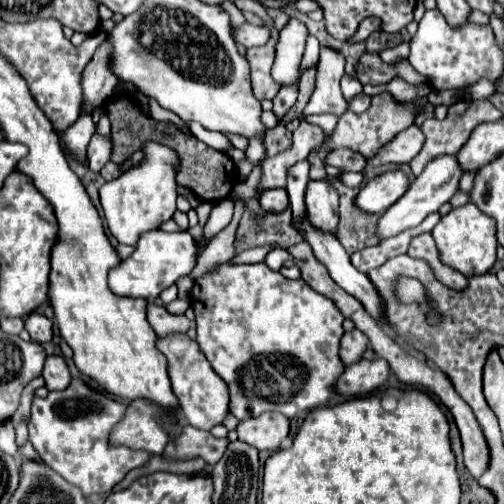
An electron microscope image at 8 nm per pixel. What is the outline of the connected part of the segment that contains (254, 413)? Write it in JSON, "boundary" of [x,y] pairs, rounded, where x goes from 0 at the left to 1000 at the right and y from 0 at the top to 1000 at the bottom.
{"boundary":[[[437,522],[437,526],[425,526],[421,534],[413,534],[401,550],[385,554],[385,569],[377,573],[377,605],[385,613],[385,625],[389,625],[389,657],[393,657],[393,685],[401,692],[401,700],[413,708],[413,716],[421,720],[425,736],[452,760],[452,772],[456,772],[456,819],[472,831],[472,835],[484,835],[484,831],[496,831],[496,827],[512,827],[528,815],[548,815],[548,819],[560,819],[563,827],[579,831],[583,823],[591,823],[595,815],[611,815],[611,812],[623,812],[623,808],[639,808],[639,804],[651,804],[655,792],[663,788],[663,764],[667,764],[667,752],[675,748],[675,736],[683,732],[683,724],[675,720],[675,708],[671,708],[671,688],[675,688],[675,673],[683,665],[683,653],[679,653],[679,637],[683,629],[675,625],[675,617],[663,609],[659,597],[651,597],[651,589],[627,581],[623,573],[615,573],[611,562],[603,562],[599,554],[591,558],[579,558],[579,554],[567,554],[563,546],[556,546],[552,538],[540,538],[528,522],[520,526],[468,526],[468,522]]]}

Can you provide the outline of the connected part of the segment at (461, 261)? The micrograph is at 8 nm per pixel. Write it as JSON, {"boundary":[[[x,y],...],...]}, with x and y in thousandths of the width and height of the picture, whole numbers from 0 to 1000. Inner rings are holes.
{"boundary":[[[925,403],[921,411],[897,415],[889,427],[881,427],[857,454],[857,470],[865,478],[873,518],[913,538],[921,550],[960,546],[984,518],[984,442],[976,431],[952,423],[952,415],[940,403]]]}

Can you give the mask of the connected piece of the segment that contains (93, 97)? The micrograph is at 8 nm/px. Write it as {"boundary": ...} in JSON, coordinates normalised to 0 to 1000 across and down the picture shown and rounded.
{"boundary":[[[202,85],[187,113],[175,121],[175,133],[163,141],[163,220],[179,224],[194,212],[194,204],[206,204],[234,165],[234,157],[214,141],[214,85]]]}

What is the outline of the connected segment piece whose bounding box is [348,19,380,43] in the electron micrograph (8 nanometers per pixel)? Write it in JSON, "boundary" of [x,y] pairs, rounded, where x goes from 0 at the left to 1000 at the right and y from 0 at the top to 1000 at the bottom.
{"boundary":[[[722,38],[722,42],[710,50],[706,65],[690,77],[690,85],[714,85],[714,81],[726,81],[726,73],[730,73],[738,62],[750,62],[750,58],[754,58],[750,38]]]}

